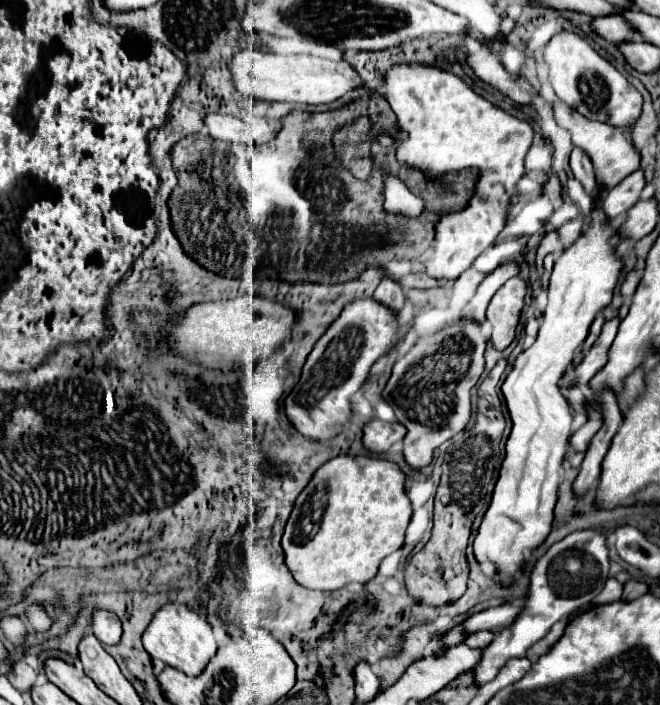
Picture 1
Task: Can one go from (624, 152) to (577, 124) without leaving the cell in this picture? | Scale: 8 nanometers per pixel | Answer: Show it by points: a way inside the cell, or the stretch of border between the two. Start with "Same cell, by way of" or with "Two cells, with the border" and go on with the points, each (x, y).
Same cell, by way of (619, 150)

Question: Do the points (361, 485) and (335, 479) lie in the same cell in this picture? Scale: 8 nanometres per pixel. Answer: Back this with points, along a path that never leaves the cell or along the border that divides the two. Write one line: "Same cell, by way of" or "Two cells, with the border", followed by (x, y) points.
Same cell, by way of (348, 482)

